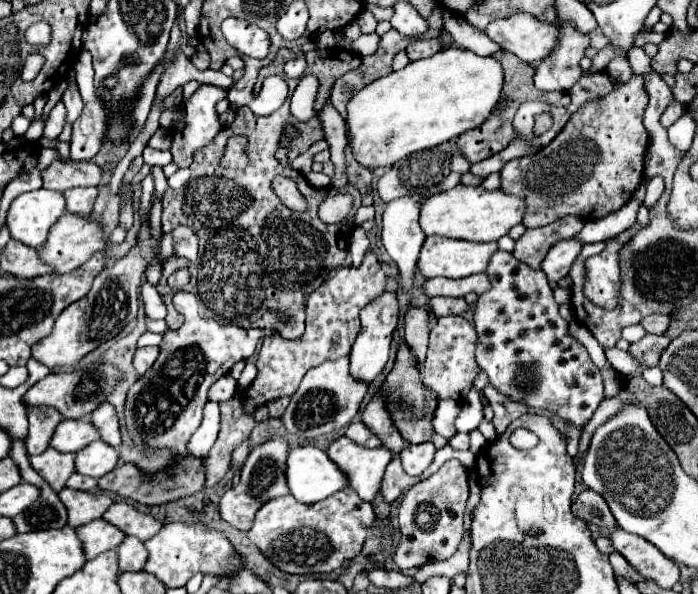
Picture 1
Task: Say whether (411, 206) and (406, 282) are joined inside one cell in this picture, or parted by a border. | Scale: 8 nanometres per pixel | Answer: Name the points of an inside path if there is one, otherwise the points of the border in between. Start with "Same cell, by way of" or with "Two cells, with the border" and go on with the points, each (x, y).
Same cell, by way of (406, 238)

